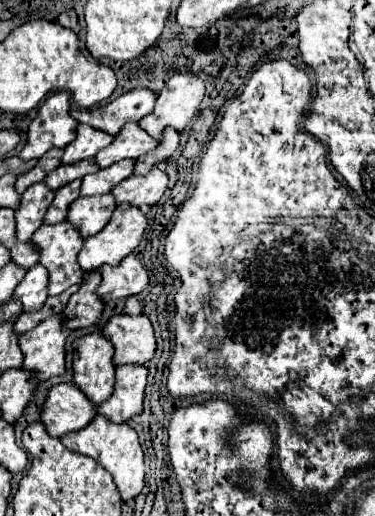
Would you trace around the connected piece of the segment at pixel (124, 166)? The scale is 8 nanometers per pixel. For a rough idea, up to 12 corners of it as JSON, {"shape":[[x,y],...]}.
{"shape":[[119,161],[83,177],[81,197],[109,193],[133,173]]}

